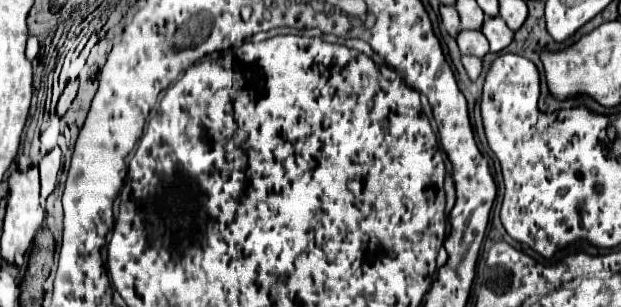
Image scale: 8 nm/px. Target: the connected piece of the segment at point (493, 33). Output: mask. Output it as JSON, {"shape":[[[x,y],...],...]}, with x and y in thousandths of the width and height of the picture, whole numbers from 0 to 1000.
{"shape":[[[807,52],[781,59],[775,104],[784,117],[784,130],[791,143],[791,169],[813,163],[826,137],[826,117],[829,117],[826,98],[820,98],[820,85],[813,78],[813,65]]]}

